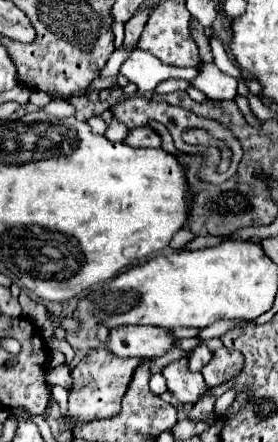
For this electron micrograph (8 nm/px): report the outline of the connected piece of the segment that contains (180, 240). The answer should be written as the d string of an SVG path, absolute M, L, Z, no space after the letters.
M181 228L175 236L173 236L173 240L171 240L171 248L183 248L185 244L189 244L191 240L193 240L195 236L193 236L193 232L189 230L189 228Z

